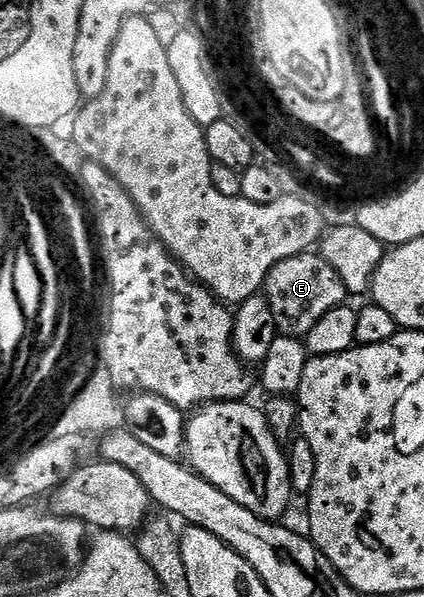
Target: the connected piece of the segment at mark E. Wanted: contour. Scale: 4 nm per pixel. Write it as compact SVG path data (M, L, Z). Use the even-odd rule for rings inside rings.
M308 253L281 261L269 273L265 284L269 309L273 313L276 332L280 336L306 337L309 329L329 313L329 309L344 306L348 298L341 277L323 260L322 254Z

